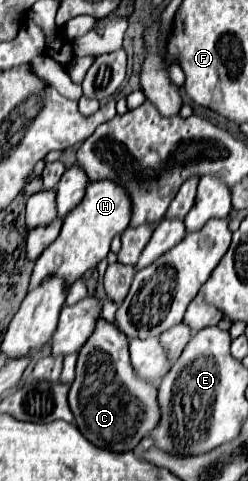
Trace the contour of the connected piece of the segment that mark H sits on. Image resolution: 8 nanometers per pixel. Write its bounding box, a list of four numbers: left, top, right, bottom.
[29,179,131,291]

